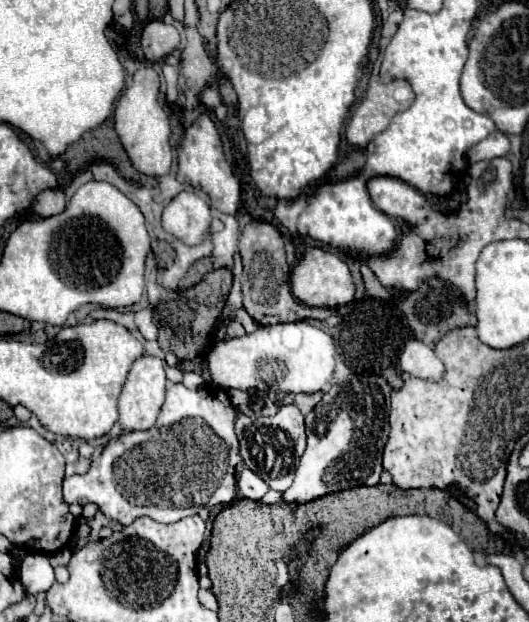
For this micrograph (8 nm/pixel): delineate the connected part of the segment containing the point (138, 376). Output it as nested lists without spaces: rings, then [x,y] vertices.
[[[142,356],[134,362],[126,384],[122,386],[122,394],[118,398],[118,424],[124,432],[134,430],[150,430],[156,424],[156,416],[164,404],[164,392],[166,392],[166,374],[164,374],[164,362],[154,356]]]

